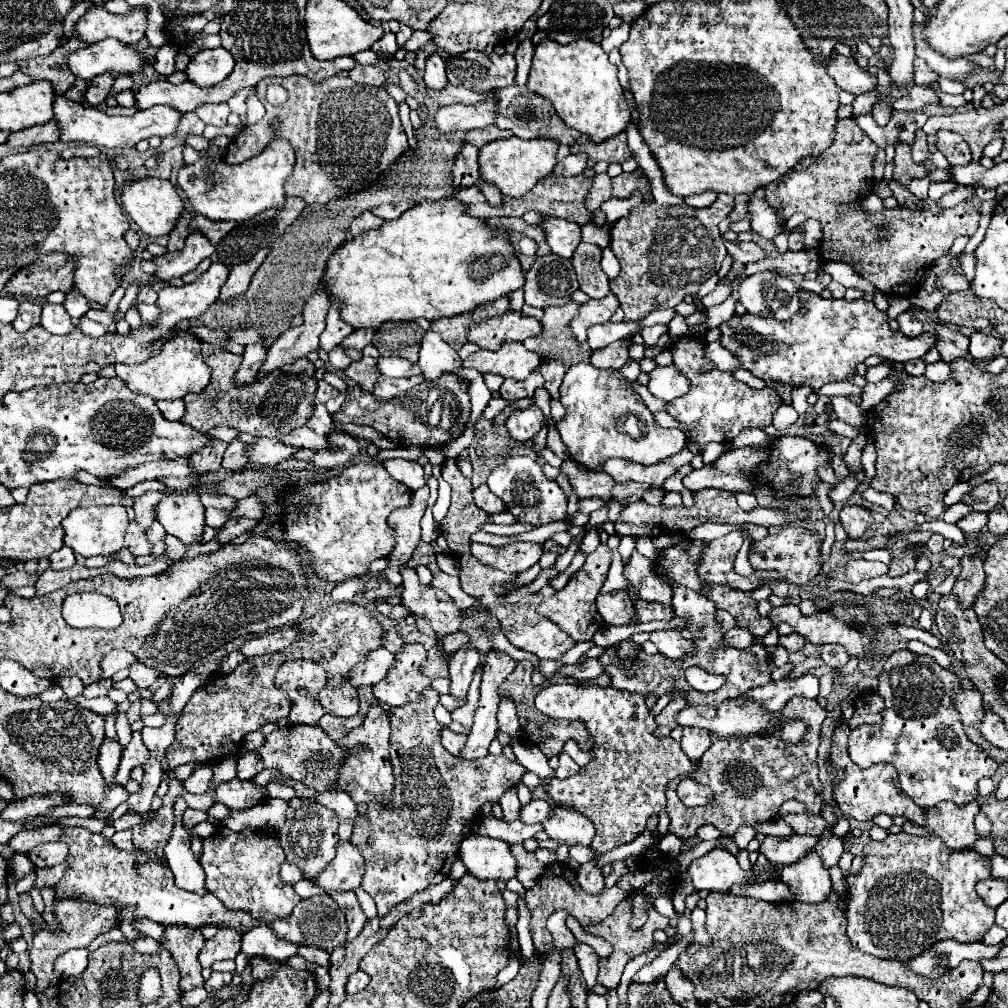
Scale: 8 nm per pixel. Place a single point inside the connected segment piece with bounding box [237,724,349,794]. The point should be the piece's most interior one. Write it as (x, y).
(304, 753)

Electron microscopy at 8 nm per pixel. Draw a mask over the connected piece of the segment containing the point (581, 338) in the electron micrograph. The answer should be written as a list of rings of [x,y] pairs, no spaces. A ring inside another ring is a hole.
[[[609,294],[601,300],[585,302],[579,310],[579,316],[573,322],[569,322],[569,330],[571,330],[573,338],[579,344],[587,342],[587,328],[593,326],[593,324],[607,322],[613,316],[613,312],[617,310],[617,306],[619,306],[619,300],[617,300],[615,294]]]

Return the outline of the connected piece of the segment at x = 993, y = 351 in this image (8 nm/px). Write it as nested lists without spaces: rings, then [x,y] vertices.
[[[973,332],[969,336],[969,356],[971,358],[987,358],[987,356],[1001,356],[1001,340],[989,336],[985,332]]]

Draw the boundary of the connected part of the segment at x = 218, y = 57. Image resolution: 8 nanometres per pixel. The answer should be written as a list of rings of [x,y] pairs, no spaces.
[[[213,48],[197,52],[187,64],[187,78],[199,86],[213,86],[225,80],[233,72],[235,60],[229,50]]]

